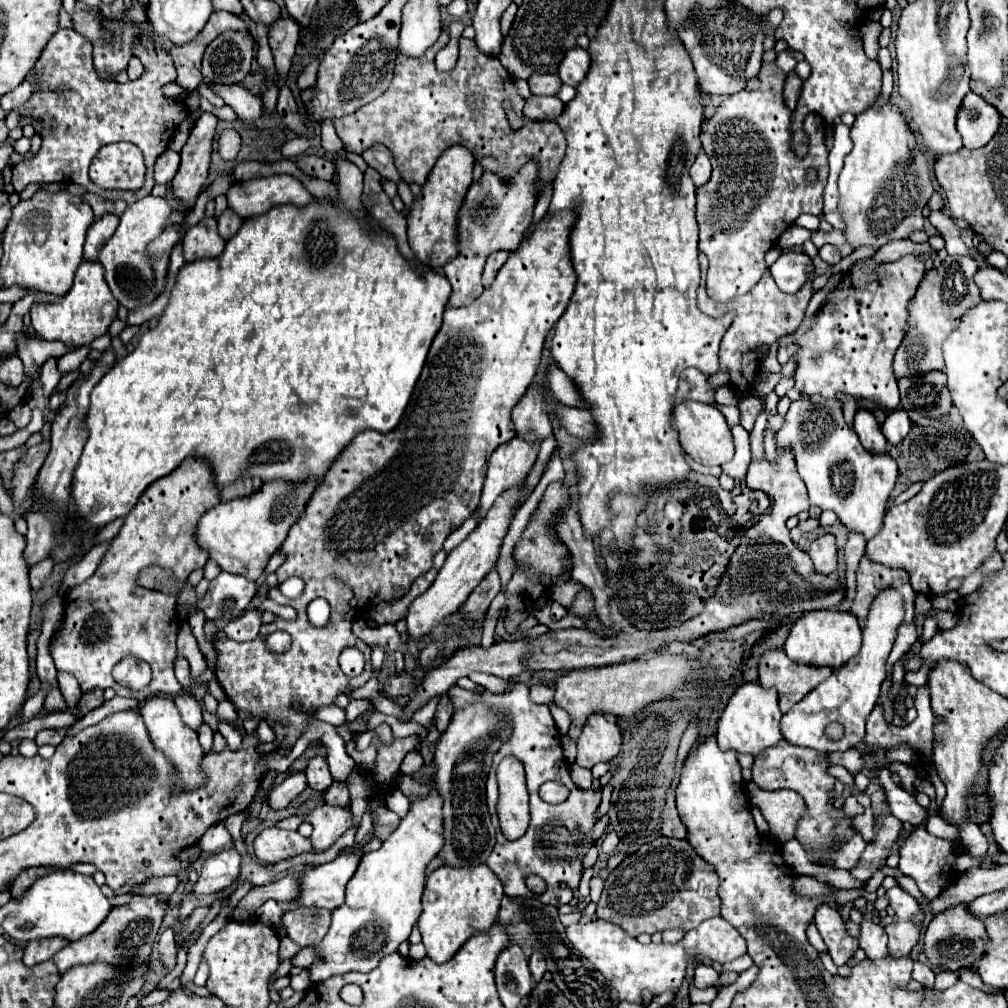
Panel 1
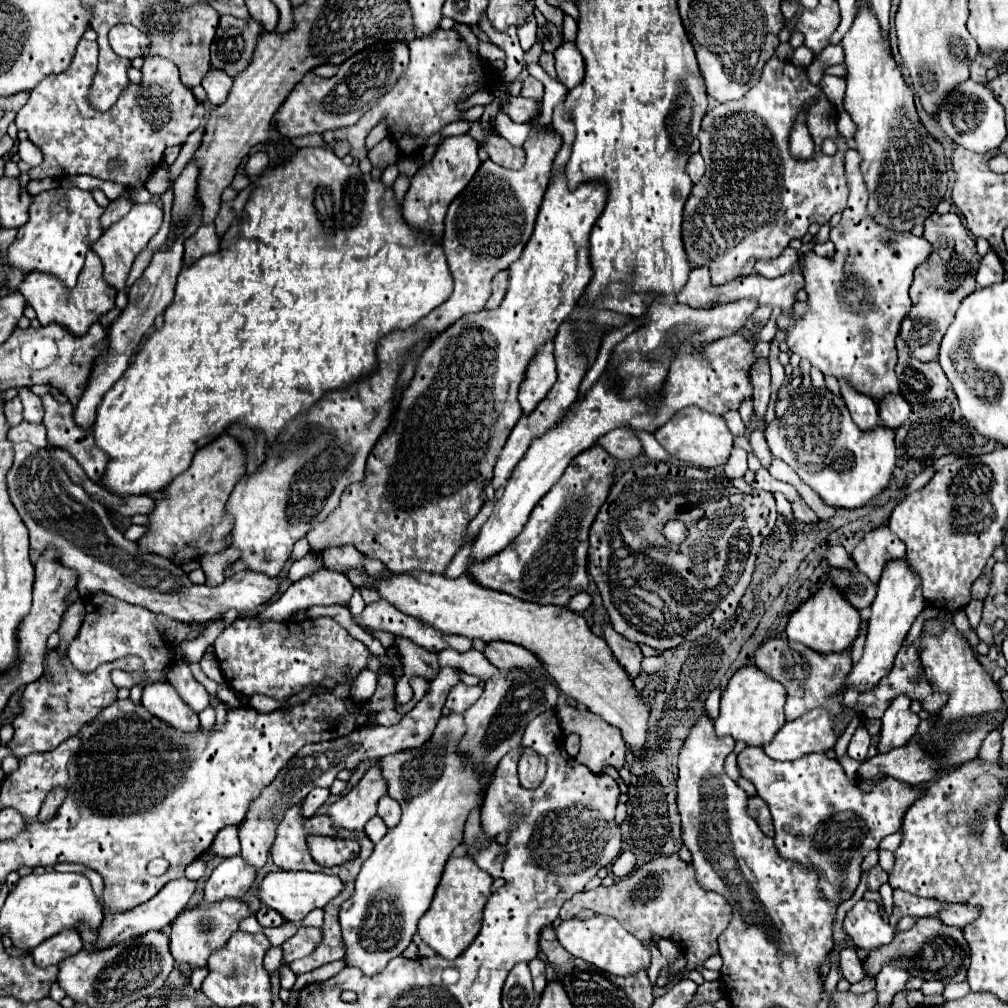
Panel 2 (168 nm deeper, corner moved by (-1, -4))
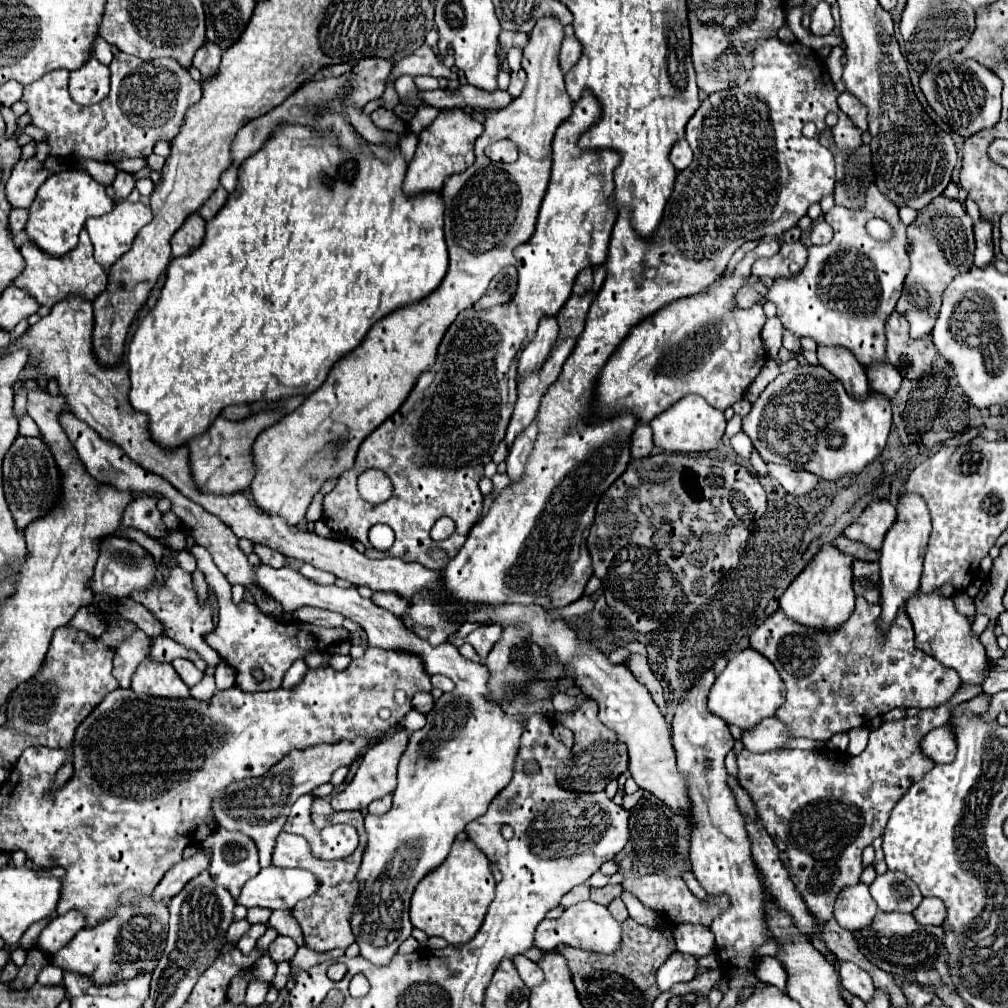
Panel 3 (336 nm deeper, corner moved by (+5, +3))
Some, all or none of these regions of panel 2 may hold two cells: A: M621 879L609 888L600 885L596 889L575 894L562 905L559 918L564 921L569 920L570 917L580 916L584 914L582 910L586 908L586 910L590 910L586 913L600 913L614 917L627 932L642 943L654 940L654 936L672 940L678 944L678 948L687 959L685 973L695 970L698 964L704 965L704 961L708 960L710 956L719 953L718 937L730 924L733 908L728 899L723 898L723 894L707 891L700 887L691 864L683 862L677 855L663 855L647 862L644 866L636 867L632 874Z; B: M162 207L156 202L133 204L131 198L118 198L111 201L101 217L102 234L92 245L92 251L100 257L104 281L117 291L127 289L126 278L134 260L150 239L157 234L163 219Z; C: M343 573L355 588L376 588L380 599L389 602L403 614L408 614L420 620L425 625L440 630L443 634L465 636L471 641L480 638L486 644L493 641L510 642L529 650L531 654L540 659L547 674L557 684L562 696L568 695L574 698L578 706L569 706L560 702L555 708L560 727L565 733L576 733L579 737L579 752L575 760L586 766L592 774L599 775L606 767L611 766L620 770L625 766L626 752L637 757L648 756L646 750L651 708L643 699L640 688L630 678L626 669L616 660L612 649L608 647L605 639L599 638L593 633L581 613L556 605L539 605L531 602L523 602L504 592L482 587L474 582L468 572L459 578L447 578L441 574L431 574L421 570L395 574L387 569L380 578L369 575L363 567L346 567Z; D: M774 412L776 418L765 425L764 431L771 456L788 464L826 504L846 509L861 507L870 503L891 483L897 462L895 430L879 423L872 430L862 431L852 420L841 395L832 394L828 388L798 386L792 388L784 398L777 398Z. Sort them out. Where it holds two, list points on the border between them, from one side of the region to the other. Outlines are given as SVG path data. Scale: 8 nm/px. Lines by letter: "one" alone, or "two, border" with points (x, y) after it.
A: one
B: two, border (133, 204), (124, 215), (103, 231)
C: two, border (580, 707), (596, 713), (606, 722), (613, 725), (621, 733), (627, 750)
D: one

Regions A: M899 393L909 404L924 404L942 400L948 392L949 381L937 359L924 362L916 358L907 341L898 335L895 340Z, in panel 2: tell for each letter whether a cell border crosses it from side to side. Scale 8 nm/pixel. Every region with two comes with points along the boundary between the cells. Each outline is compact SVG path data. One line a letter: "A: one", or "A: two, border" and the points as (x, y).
A: one

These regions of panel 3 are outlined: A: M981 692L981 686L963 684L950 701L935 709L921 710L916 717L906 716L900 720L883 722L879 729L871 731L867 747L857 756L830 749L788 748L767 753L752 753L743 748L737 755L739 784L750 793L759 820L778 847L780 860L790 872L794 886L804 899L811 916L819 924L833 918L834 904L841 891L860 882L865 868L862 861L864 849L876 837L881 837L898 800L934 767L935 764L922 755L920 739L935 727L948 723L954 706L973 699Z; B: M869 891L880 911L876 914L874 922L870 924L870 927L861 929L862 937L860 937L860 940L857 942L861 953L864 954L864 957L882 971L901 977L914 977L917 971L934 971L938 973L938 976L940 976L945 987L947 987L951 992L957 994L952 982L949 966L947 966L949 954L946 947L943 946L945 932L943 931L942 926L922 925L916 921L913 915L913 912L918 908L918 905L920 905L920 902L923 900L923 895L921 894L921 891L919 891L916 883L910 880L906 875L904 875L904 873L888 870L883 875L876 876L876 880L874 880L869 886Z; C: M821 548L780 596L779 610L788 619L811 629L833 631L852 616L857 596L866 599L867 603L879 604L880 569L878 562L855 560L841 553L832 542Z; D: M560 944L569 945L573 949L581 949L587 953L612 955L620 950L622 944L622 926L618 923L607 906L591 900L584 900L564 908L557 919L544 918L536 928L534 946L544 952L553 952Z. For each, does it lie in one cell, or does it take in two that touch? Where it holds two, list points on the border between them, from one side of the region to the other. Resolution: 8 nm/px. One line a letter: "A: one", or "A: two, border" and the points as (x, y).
A: one
B: two, border (880, 911), (896, 911), (912, 913)
C: two, border (854, 559), (851, 565), (851, 584), (852, 590), (857, 595)
D: one

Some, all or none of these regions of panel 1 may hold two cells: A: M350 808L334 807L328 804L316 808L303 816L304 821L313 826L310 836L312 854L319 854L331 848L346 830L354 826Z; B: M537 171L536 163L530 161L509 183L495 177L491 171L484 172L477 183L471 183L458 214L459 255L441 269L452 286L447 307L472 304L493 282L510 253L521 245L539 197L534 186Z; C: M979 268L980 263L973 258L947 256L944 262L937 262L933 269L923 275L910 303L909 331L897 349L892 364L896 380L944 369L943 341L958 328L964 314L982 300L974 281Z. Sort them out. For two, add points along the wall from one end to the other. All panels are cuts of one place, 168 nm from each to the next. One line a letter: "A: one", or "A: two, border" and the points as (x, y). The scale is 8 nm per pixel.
A: one
B: two, border (510, 252), (506, 249), (497, 249), (486, 258), (481, 272), (481, 283), (485, 287)
C: one

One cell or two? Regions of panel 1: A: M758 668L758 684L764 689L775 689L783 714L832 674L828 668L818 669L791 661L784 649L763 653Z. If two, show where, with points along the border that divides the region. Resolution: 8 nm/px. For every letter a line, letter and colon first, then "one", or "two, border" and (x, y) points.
A: one

